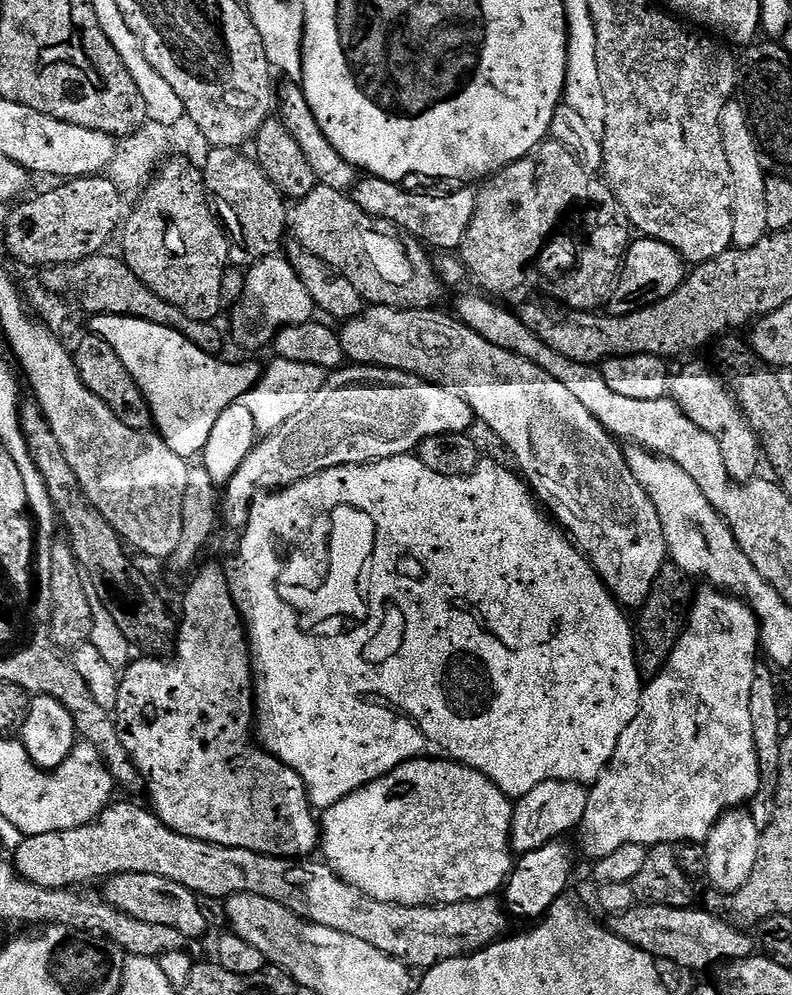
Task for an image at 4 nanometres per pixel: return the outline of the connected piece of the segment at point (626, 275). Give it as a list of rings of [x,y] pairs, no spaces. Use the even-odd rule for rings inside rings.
[[[636,239],[629,243],[628,252],[624,256],[624,267],[620,269],[620,279],[606,305],[607,311],[614,316],[629,316],[646,306],[654,306],[674,294],[674,290],[678,290],[684,283],[686,261],[679,252],[661,240]]]

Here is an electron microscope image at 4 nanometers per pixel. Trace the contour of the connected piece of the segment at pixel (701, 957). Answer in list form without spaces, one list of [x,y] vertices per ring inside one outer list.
[[[640,904],[621,916],[611,917],[610,927],[618,938],[630,942],[630,946],[650,954],[657,961],[669,960],[680,968],[708,968],[711,964],[753,955],[754,940],[748,937],[751,935],[745,929],[736,928],[707,910],[699,912],[698,908]]]

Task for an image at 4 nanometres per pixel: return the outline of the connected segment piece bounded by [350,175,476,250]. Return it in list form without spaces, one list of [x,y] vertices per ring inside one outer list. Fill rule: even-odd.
[[[365,175],[357,179],[350,195],[352,201],[373,220],[377,222],[385,220],[386,223],[401,228],[401,230],[396,229],[401,233],[409,232],[410,235],[425,240],[420,242],[427,245],[429,249],[456,250],[464,241],[464,235],[470,226],[470,218],[474,218],[476,209],[476,192],[468,189],[471,188],[468,186],[457,188],[460,189],[450,193],[449,196],[423,196],[420,192],[407,192],[399,183]]]

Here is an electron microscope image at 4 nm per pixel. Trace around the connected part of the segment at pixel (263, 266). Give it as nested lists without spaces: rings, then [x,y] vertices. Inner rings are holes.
[[[283,255],[267,256],[247,269],[242,298],[231,305],[232,340],[244,348],[260,348],[277,332],[290,326],[307,324],[313,319],[314,305],[306,286],[294,274],[292,263]]]

